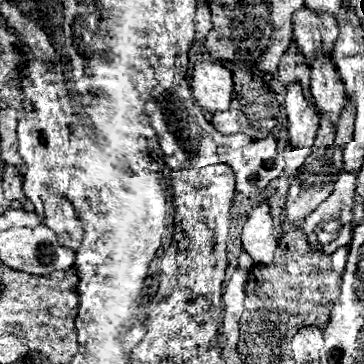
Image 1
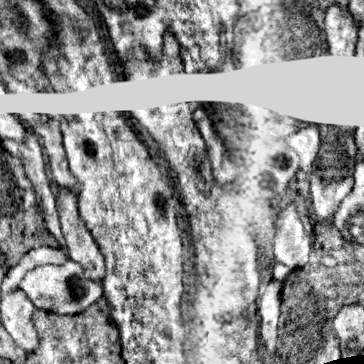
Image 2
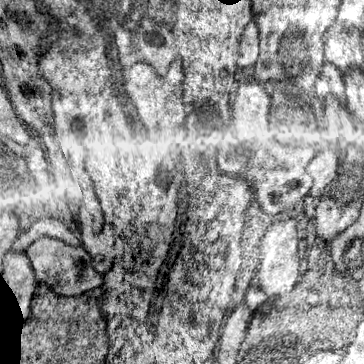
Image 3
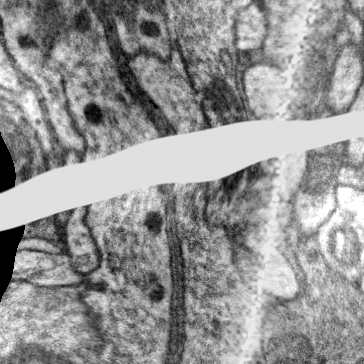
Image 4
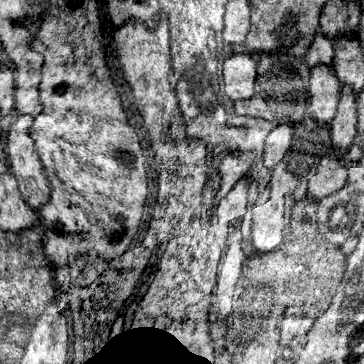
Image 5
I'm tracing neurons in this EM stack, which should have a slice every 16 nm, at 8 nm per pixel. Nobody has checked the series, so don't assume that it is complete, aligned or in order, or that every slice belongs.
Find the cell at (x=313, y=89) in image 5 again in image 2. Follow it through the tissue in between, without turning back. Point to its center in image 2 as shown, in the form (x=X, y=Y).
(x=342, y=33)

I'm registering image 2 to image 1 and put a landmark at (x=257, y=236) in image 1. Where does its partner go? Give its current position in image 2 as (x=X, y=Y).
(x=291, y=245)

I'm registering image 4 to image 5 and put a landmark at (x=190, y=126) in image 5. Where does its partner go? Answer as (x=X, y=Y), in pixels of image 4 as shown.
(x=211, y=201)

